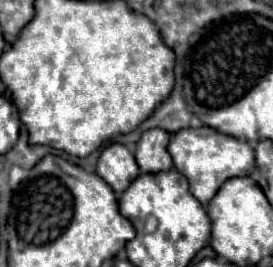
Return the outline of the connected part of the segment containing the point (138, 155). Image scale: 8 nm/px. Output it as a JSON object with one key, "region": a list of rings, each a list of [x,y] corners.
{"region":[[[149,129],[141,135],[135,147],[135,161],[143,173],[169,171],[173,167],[171,155],[167,151],[169,133],[165,129]]]}

